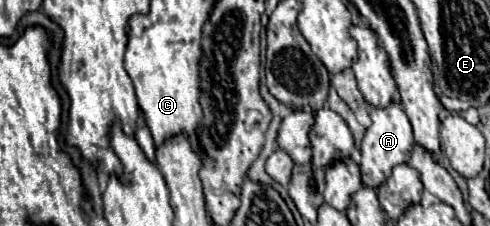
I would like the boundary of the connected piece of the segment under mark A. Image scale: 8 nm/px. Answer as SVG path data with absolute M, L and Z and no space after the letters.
M392 102L388 108L372 108L372 126L366 130L364 140L360 144L362 160L360 160L360 172L362 172L362 184L370 188L378 188L388 180L390 170L396 164L408 162L412 148L414 148L414 136L412 126L408 122L408 116L400 102Z

